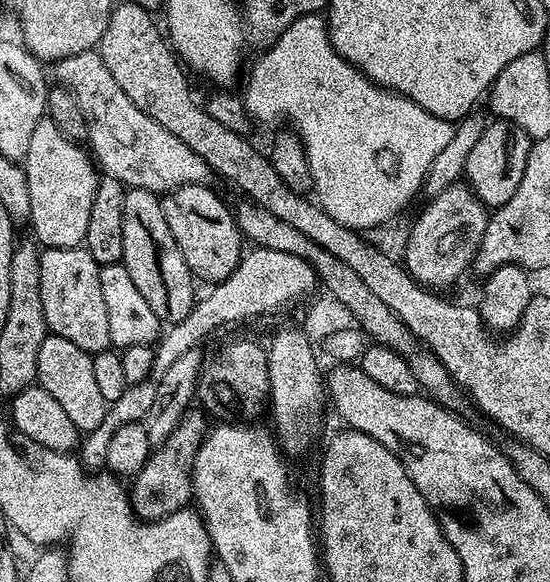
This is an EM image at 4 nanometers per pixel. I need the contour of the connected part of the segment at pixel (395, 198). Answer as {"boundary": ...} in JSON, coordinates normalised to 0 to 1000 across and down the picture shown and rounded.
{"boundary":[[[587,27],[540,29],[515,45],[507,64],[482,84],[487,86],[458,113],[449,113],[442,134],[440,172],[451,199],[480,215],[531,206],[529,220],[542,225],[564,280],[573,344],[600,369],[600,376],[649,397],[716,378],[755,342],[756,332],[760,338],[769,326],[775,294],[782,294],[789,266],[818,246],[824,210],[782,198],[782,191],[744,167],[729,167],[715,155],[682,146],[664,125],[651,124],[636,107],[622,101],[596,64]]]}

